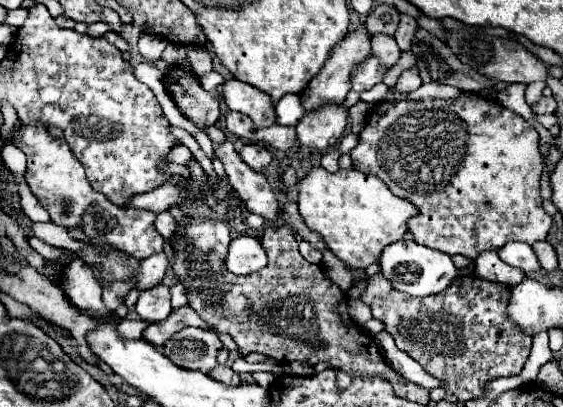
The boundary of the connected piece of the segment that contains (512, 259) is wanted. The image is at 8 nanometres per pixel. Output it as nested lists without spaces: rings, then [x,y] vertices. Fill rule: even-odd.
[[[516,241],[508,243],[498,251],[498,257],[504,263],[520,269],[522,273],[540,273],[542,271],[538,257],[528,243],[516,243]]]

